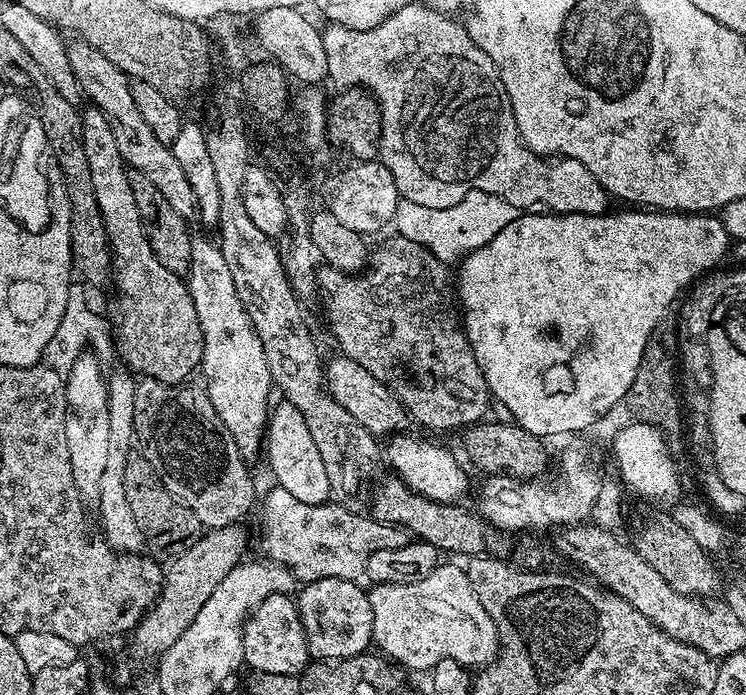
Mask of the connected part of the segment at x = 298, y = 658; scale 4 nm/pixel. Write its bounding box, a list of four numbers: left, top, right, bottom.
[244,592,309,676]

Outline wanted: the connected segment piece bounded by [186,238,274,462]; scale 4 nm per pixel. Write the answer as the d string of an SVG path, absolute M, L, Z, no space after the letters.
M200 238L193 241L186 283L194 299L199 326L202 327L203 358L200 372L206 376L204 389L220 421L234 438L238 452L246 462L252 462L264 442L270 417L270 392L274 390L265 350L238 297L230 266L226 258L222 257L219 245Z

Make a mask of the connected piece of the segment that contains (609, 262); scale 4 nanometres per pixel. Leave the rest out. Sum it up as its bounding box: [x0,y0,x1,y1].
[454,210,730,438]

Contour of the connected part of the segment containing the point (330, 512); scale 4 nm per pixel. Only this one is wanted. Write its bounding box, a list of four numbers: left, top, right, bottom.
[264,490,410,582]

